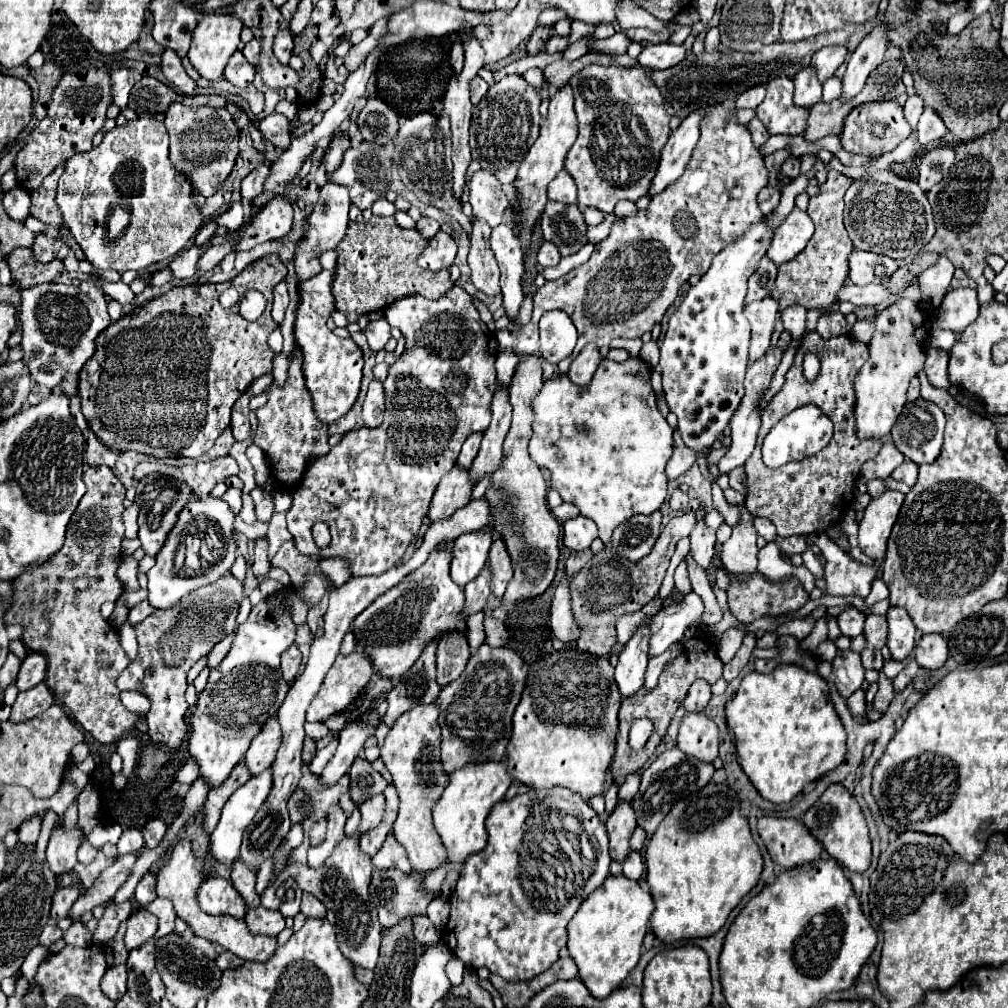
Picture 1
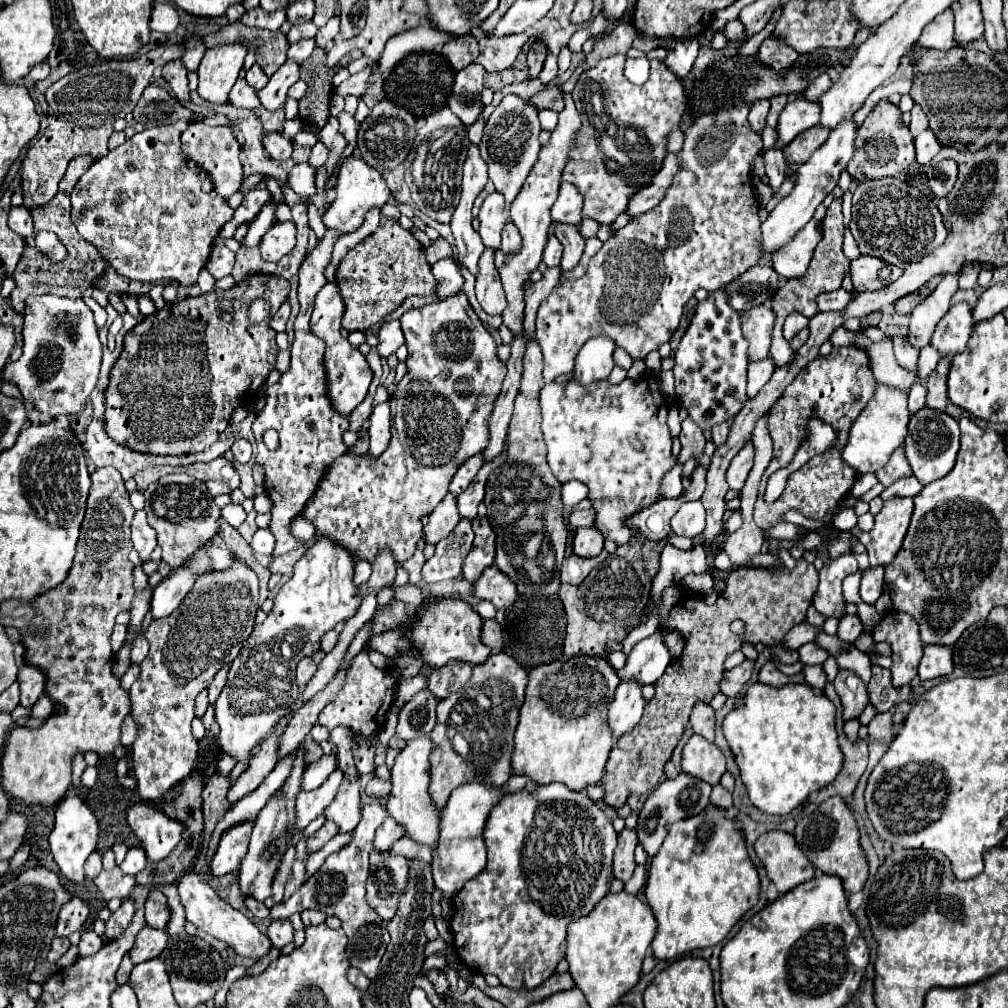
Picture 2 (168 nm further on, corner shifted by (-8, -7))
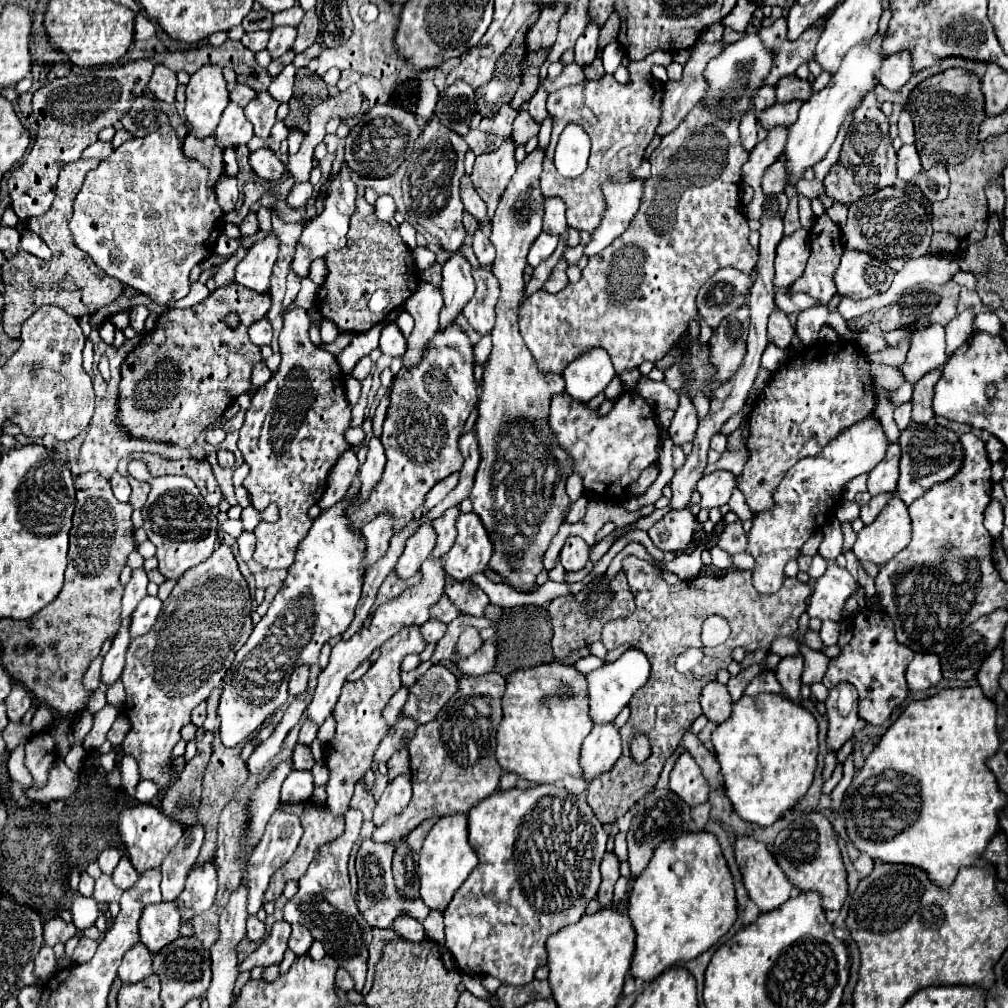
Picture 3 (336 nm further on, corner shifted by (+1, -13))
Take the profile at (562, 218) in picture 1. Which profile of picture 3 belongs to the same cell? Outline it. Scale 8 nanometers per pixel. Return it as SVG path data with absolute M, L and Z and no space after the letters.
M562 258L562 260L556 264L556 268L552 270L550 278L546 280L546 284L544 284L544 290L548 290L548 292L560 292L562 288L566 288L566 284L568 284L566 268L568 268L568 264L566 264L566 258Z

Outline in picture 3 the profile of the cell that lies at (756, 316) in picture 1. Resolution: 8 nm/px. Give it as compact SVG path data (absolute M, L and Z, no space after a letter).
M742 306L726 316L710 338L712 360L718 368L718 384L726 382L742 366L746 356L746 332L748 332L748 308Z

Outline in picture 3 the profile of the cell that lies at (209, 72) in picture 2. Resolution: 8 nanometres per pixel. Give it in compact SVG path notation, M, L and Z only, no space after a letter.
M222 66L200 68L190 76L186 86L186 124L190 134L196 138L206 138L218 126L218 120L230 102Z

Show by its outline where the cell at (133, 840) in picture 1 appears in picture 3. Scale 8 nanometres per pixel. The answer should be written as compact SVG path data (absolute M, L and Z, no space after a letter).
M126 856L120 858L120 862L118 862L118 866L116 866L114 874L112 874L112 880L122 890L128 890L138 880L138 872L134 870L134 866L130 864L130 860Z

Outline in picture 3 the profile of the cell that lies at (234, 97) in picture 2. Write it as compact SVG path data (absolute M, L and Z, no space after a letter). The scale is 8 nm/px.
M230 102L216 130L216 138L222 142L222 148L236 148L240 144L248 144L252 136L254 128L250 128L250 122L244 116L244 108L238 108L238 104Z

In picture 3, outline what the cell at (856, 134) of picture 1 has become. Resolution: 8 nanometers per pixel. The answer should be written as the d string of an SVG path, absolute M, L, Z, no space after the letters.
M868 92L860 108L854 112L854 120L850 124L850 132L844 140L838 162L830 168L828 176L824 178L824 190L836 202L850 204L862 196L874 194L880 188L894 186L894 182L896 182L896 150L892 148L892 140L888 136L888 118L880 110L874 92Z

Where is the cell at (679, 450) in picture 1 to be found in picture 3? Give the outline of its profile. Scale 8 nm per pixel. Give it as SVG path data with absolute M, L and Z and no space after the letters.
M680 392L680 406L672 418L670 424L670 438L676 446L682 446L686 442L694 440L698 428L698 418L696 418L696 408L692 406L690 398L686 396L686 392Z

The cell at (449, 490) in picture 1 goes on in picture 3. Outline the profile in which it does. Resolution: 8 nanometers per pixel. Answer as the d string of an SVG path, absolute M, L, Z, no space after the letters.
M424 522L414 536L406 540L406 548L396 564L396 572L400 578L408 578L420 570L420 564L430 556L434 550L434 526L432 522Z

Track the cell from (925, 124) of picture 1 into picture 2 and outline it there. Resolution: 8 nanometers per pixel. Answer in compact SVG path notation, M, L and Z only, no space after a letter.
M925 130L923 134L915 136L915 162L927 164L931 162L941 150L941 144L937 142L935 134L931 130Z

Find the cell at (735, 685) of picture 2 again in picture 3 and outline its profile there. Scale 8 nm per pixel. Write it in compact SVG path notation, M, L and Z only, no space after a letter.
M712 680L710 684L704 686L702 696L700 696L700 704L702 704L704 714L710 720L714 720L716 724L724 722L732 714L732 706L734 706L734 702L730 700L728 688L716 680Z

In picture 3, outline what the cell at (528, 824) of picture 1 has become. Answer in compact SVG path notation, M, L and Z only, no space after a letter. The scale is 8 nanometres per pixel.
M542 784L542 786L532 786L532 788L526 788L526 790L520 790L520 788L512 788L512 790L506 790L506 792L500 790L500 792L494 792L492 796L488 796L486 800L482 800L480 804L476 804L468 812L468 838L470 838L470 846L474 848L474 852L480 858L480 864L474 868L474 872L468 876L468 880L458 888L458 892L452 898L452 902L444 910L446 948L452 952L452 958L454 958L456 968L460 972L464 972L464 974L472 974L472 976L494 976L494 978L498 978L506 986L524 986L524 984L528 984L528 982L534 980L536 968L538 966L544 966L548 962L546 940L552 934L556 934L558 930L562 930L564 926L570 926L570 924L578 922L582 918L582 914L586 912L588 898L596 898L598 886L600 886L600 860L602 860L602 856L606 852L608 832L598 822L598 818L594 816L594 812L588 806L586 798L568 792L560 784Z

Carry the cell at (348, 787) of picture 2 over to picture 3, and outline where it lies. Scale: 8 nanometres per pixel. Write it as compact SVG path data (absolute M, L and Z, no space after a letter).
M418 626L402 628L390 640L386 640L386 644L382 644L380 658L370 666L370 670L360 680L344 684L342 694L332 710L332 718L336 720L336 736L328 744L324 744L324 760L330 770L330 780L326 784L328 792L326 808L330 808L332 816L342 818L348 812L356 782L372 768L374 748L378 748L380 740L390 730L390 726L382 720L382 710L402 686L400 684L402 658L410 652L422 652L424 646L426 644L422 642Z

